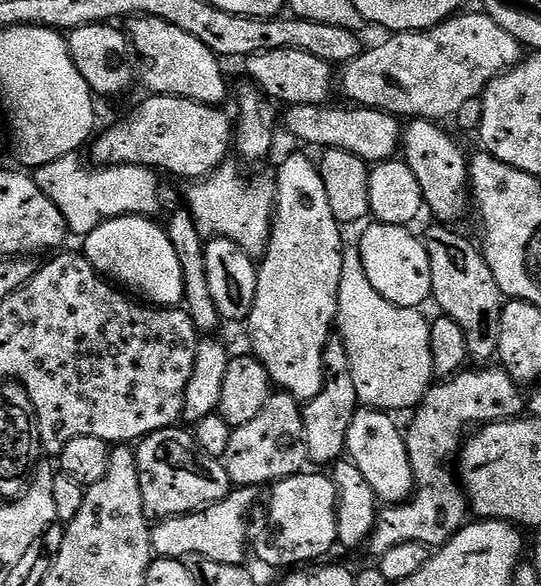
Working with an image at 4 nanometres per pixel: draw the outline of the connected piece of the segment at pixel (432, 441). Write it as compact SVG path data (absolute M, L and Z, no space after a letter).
M484 366L476 371L480 372L465 370L433 383L424 400L411 413L412 425L406 428L406 439L416 487L403 504L385 507L377 515L370 541L373 553L385 552L402 542L422 542L435 550L448 543L469 519L470 501L457 473L448 469L448 456L455 457L459 453L469 430L519 417L524 408L521 389L503 367Z

